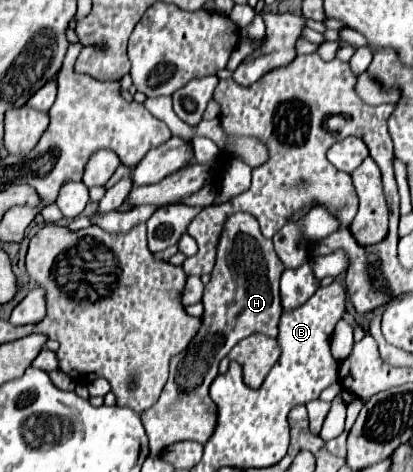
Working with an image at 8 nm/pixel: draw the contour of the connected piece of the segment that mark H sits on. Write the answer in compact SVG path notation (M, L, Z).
M242 212L230 216L218 240L216 266L210 282L204 286L202 326L186 350L170 360L170 376L158 402L140 414L152 454L160 454L178 440L206 444L216 426L216 404L208 396L208 388L218 376L220 360L228 356L238 340L250 334L260 332L270 338L278 336L282 314L278 282L282 272L284 266L274 252L272 240L262 236L256 218Z

